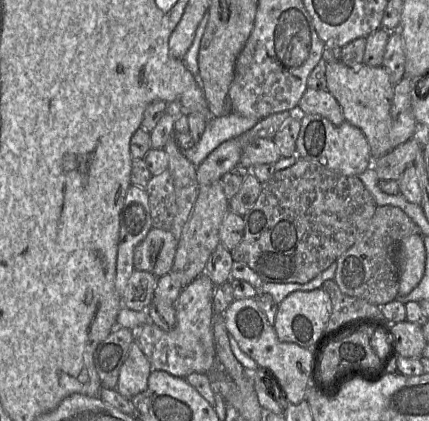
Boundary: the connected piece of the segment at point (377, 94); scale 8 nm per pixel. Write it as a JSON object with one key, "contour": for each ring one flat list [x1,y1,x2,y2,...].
{"contour":[[340,61,325,64,327,91,339,103,345,121,359,128,370,146,373,160,377,160,392,150,389,141,391,124,391,104,394,85,388,72,382,67,360,65,348,67]]}

